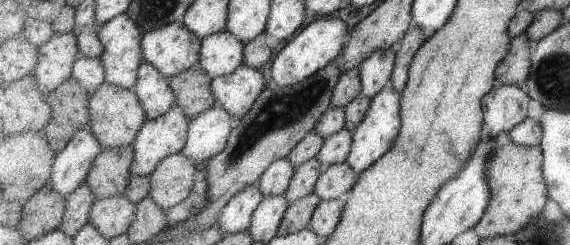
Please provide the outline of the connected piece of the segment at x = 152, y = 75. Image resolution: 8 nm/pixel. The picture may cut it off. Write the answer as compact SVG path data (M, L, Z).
M144 62L138 70L138 84L133 88L146 108L148 120L162 117L177 104L178 98L167 78L153 63Z

